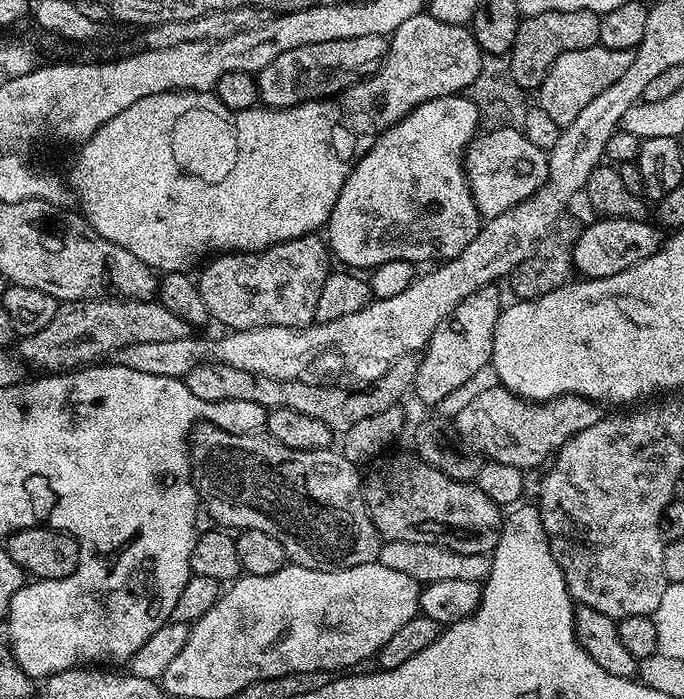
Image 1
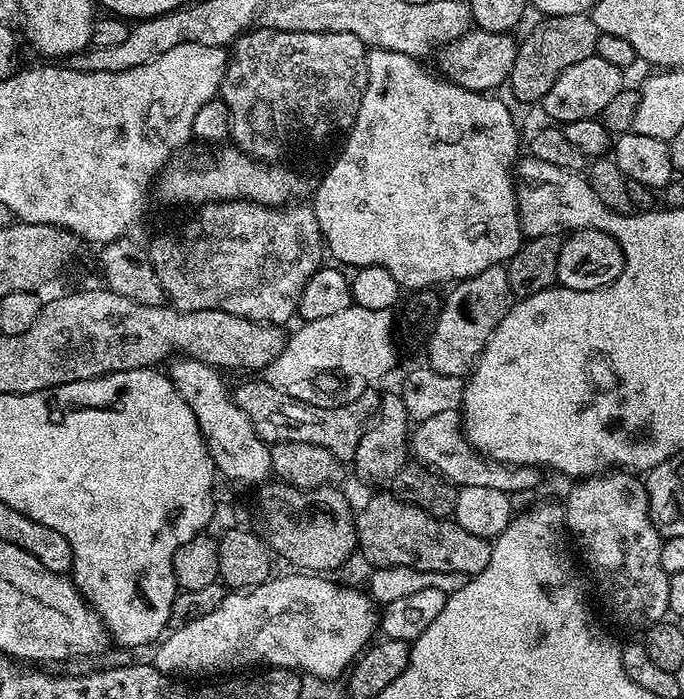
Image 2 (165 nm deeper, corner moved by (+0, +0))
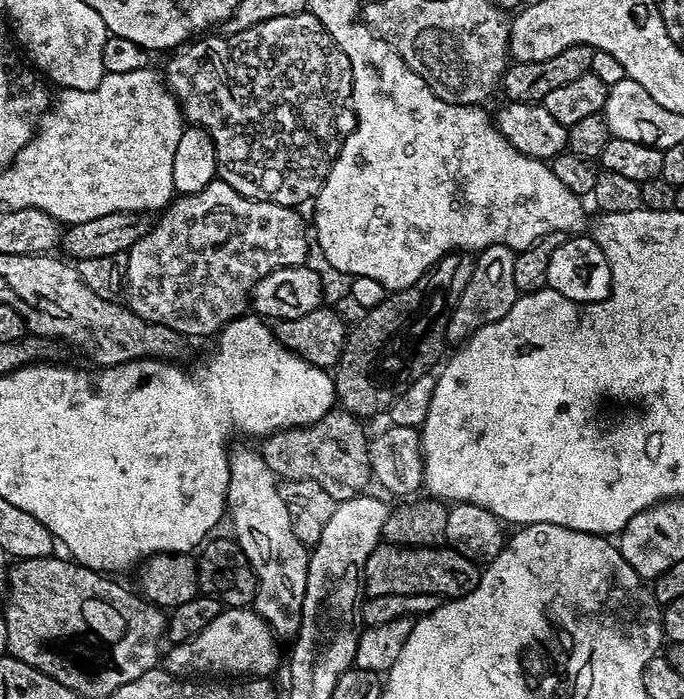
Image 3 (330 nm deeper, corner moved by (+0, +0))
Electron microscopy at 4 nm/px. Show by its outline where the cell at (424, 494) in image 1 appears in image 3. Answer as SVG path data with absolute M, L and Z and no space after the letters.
M380 542L364 563L362 588L369 597L426 594L456 600L478 586L480 573L481 569L474 559L456 552L451 546L418 548Z

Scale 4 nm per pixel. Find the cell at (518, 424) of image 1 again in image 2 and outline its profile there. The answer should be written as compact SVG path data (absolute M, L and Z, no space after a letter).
M457 410L443 411L426 421L417 423L410 432L410 452L415 463L428 470L435 470L449 484L460 488L468 486L493 487L509 494L528 492L539 482L541 473L523 466L497 466L481 456L464 434L461 413Z

